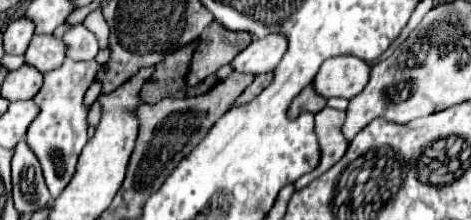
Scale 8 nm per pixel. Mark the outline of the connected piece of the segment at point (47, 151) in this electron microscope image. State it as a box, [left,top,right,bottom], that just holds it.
[26,59,100,199]

